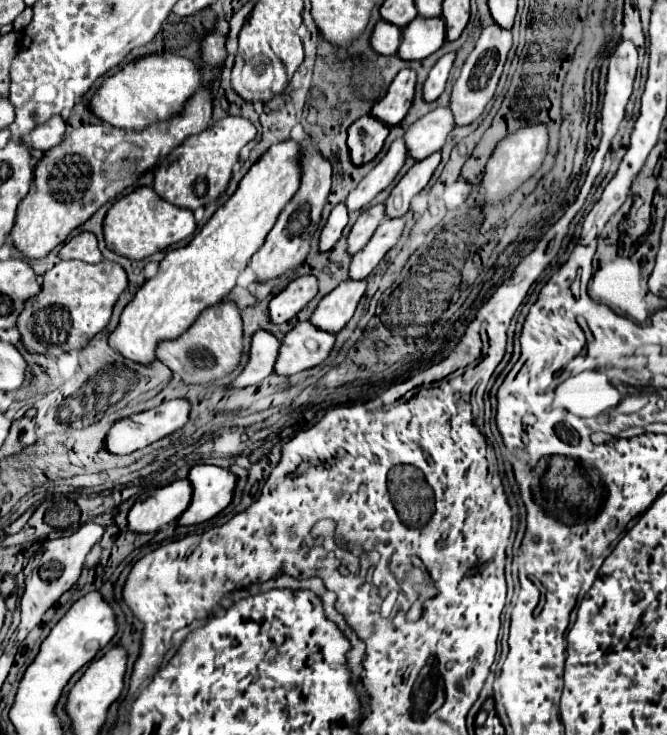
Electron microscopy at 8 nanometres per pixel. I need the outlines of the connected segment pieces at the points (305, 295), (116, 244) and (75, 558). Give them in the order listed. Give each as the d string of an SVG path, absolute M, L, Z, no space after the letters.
M314 275L294 279L286 289L282 289L270 303L268 303L268 317L270 323L280 325L290 321L304 305L312 301L318 291L318 283Z
M138 187L132 193L120 197L104 217L106 247L128 259L146 259L190 237L194 231L196 231L194 213L164 201L150 187Z
M90 521L90 523L82 525L76 533L72 533L68 537L46 541L44 547L30 559L30 563L24 569L26 591L24 591L24 595L22 595L19 602L21 621L17 632L26 632L27 635L40 623L42 615L60 599L60 595L66 593L78 581L78 577L82 573L82 567L84 567L84 559L90 553L92 545L100 541L102 533L104 533L104 527Z

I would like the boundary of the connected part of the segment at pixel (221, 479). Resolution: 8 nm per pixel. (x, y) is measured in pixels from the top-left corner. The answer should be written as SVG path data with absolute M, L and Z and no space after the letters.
M194 465L188 475L194 493L188 509L178 517L180 525L204 523L226 509L234 497L236 475L216 465Z

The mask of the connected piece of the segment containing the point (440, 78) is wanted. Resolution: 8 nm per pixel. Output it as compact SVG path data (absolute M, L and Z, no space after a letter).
M448 53L442 59L438 59L438 63L432 67L432 71L428 73L426 83L424 83L424 93L422 93L424 101L428 101L428 103L436 101L442 95L446 79L448 79L448 73L450 73L452 63L454 63L454 57L456 57L454 53Z

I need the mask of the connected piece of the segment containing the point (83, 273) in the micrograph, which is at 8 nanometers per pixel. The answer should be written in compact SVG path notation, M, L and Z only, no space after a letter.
M108 259L94 265L84 261L56 263L46 271L42 291L26 301L18 317L16 327L20 331L20 343L34 355L44 355L52 345L62 351L84 349L88 341L108 325L112 309L126 285L126 271Z

